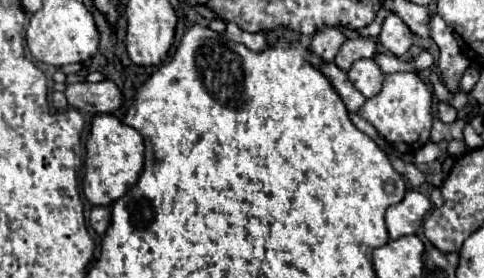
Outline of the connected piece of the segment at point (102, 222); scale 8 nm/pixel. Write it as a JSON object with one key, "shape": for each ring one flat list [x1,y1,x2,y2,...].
{"shape":[[95,206,91,210,91,228,97,234,103,234,111,222,111,208,109,206]]}

